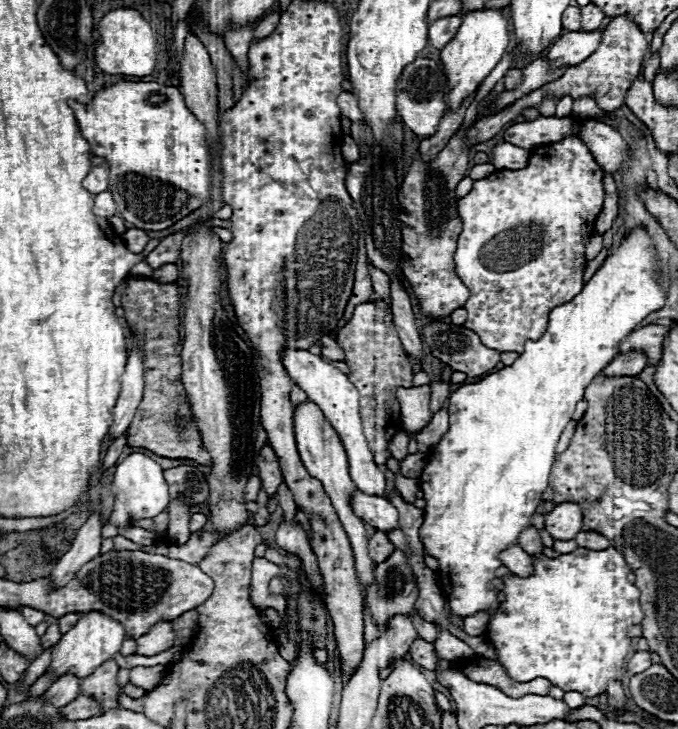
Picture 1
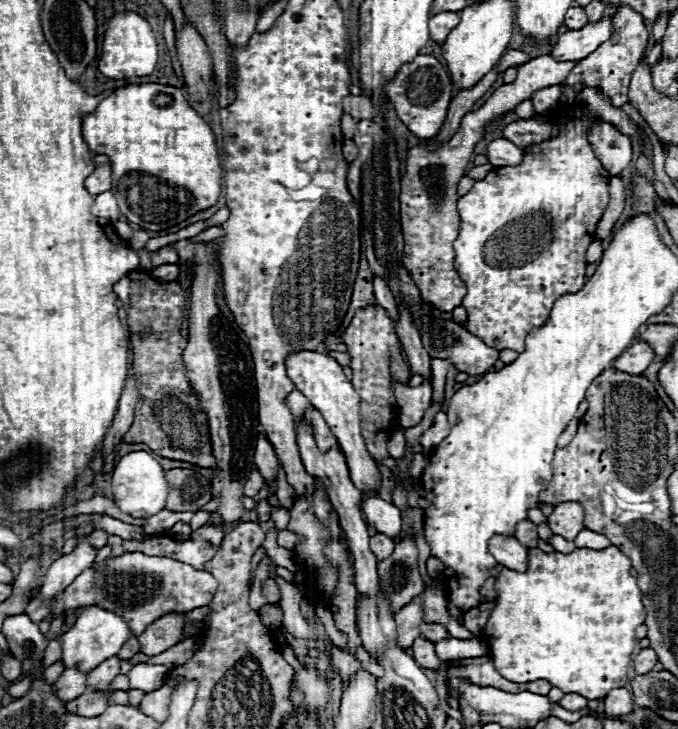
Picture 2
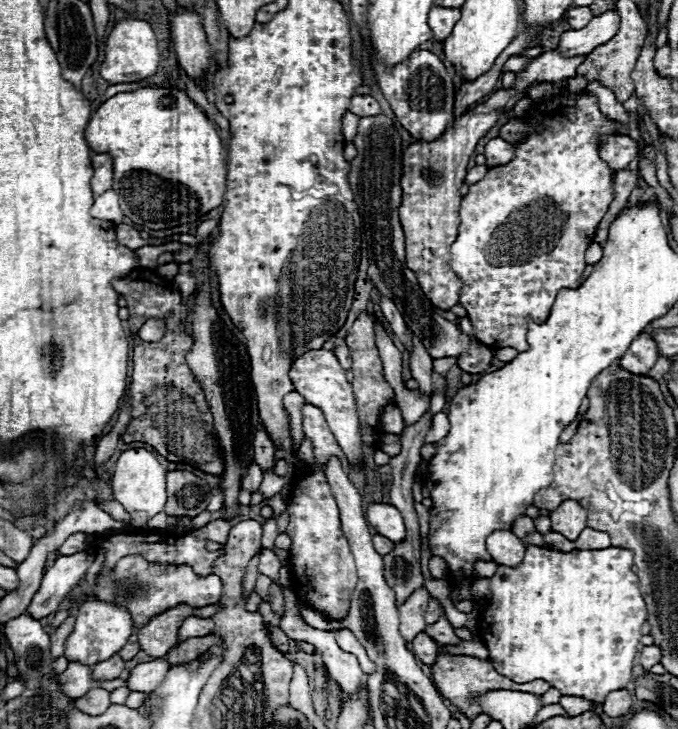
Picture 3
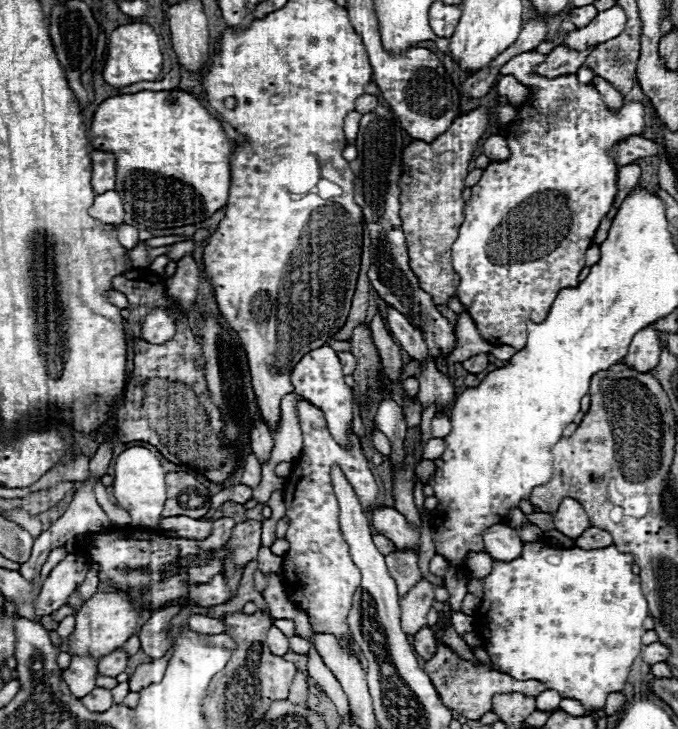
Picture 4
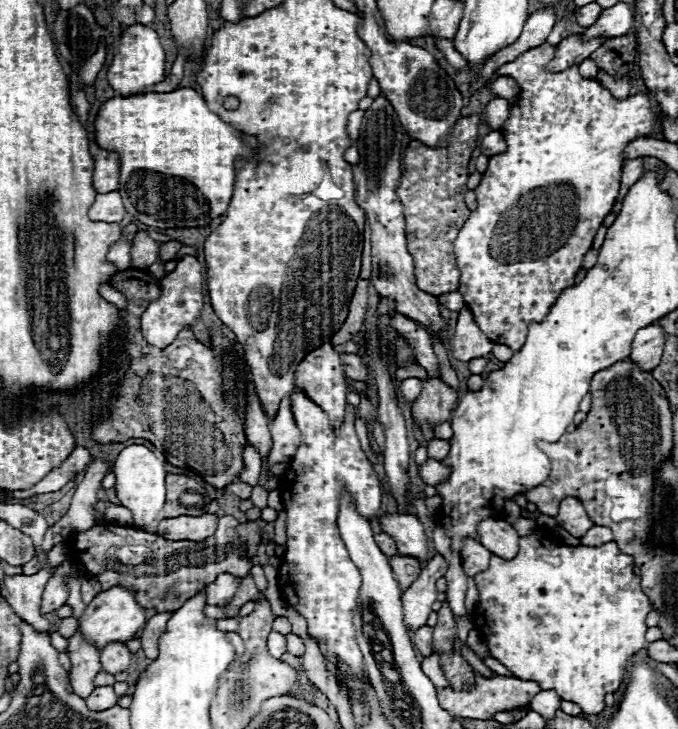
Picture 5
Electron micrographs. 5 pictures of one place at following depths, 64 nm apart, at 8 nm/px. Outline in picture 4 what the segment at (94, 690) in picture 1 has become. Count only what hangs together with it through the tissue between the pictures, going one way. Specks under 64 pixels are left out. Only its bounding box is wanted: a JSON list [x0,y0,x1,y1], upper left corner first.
[98,648,128,676]

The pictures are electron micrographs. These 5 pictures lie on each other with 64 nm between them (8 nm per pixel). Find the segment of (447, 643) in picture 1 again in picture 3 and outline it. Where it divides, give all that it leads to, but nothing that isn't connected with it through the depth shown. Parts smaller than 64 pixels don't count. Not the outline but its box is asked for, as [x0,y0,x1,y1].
[442,640,488,660]

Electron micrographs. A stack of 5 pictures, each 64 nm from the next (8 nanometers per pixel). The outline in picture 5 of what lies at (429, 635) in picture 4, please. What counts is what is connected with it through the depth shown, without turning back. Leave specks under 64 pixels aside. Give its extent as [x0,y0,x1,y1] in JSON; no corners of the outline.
[414,626,434,656]

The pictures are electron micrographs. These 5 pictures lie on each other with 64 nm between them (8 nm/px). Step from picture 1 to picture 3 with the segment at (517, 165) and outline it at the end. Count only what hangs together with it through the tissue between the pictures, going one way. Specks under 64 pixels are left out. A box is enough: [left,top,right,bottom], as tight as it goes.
[486,138,514,166]

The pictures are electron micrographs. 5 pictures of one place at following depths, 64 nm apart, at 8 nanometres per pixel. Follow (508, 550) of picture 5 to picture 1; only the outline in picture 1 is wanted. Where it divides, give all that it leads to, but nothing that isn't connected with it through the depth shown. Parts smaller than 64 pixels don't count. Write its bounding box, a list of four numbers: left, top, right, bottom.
[498,544,532,576]

